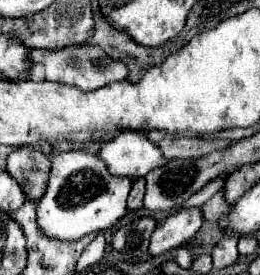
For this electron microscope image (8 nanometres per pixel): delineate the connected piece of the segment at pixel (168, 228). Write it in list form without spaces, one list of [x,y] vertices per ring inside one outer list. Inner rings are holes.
[[[197,207],[183,209],[183,211],[169,215],[153,231],[149,253],[153,257],[157,257],[157,255],[161,255],[173,247],[181,247],[181,245],[189,243],[195,237],[195,233],[199,231],[201,223],[203,223],[203,213]]]

